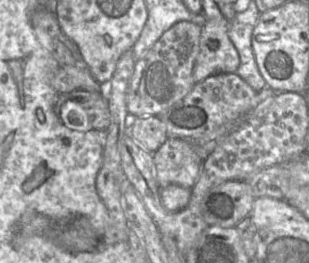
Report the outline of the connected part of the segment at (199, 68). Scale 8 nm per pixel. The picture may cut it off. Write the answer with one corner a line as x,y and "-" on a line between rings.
225,18
207,20
193,69
195,83
216,73
236,72
239,65
240,55
228,36
228,21

